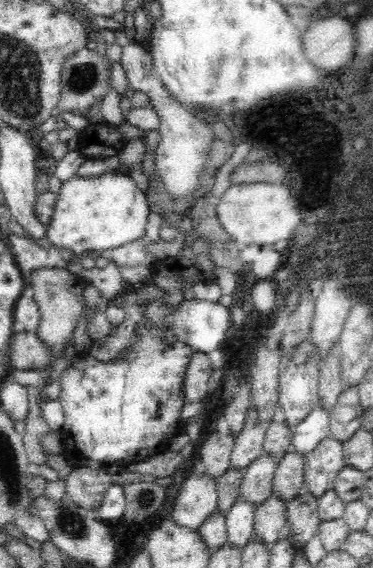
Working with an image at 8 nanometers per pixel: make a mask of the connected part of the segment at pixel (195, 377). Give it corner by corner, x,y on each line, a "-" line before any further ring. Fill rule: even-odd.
195,352
188,363
184,375
184,398
186,403
195,403
206,398
211,393
208,391
208,379
214,366
205,352

